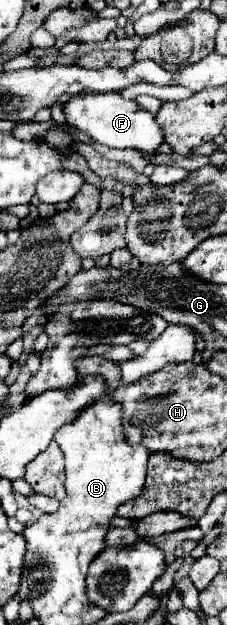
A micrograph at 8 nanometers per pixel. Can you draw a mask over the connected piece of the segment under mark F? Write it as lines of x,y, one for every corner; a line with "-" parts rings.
107,93
107,95
75,95
71,101
63,105
63,113
67,117
67,123
85,131
93,141
109,145
109,147
133,147
147,153
153,153
163,143
163,131
159,131
159,125
155,119
137,107
135,101
121,99
119,93

